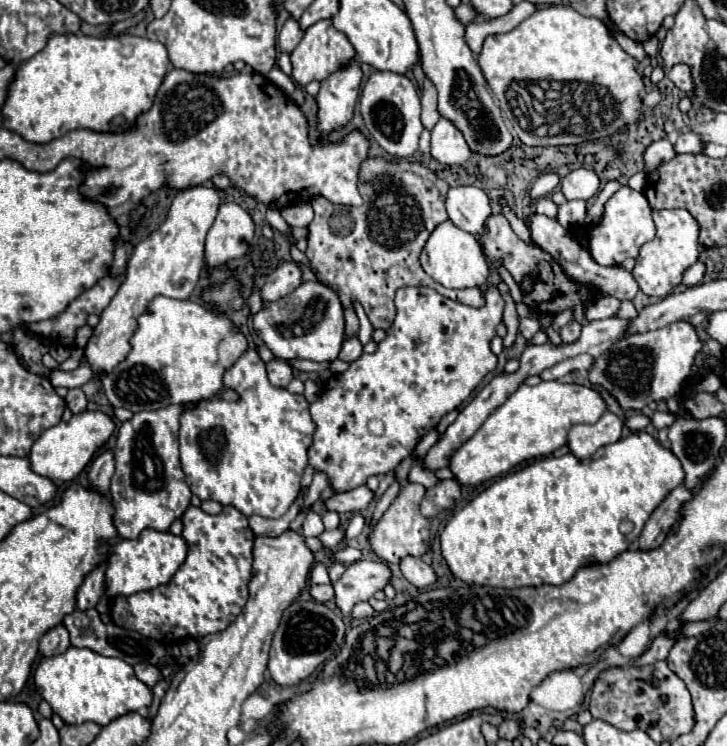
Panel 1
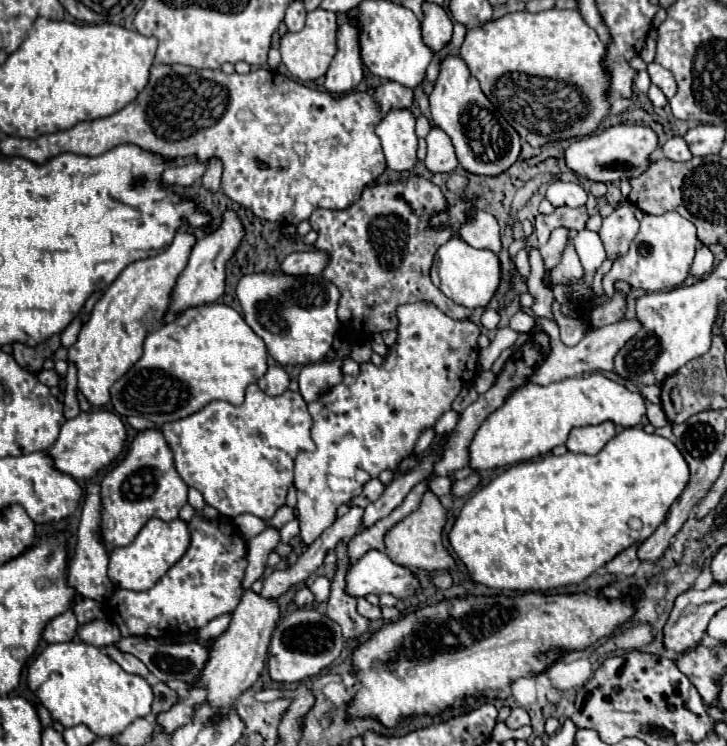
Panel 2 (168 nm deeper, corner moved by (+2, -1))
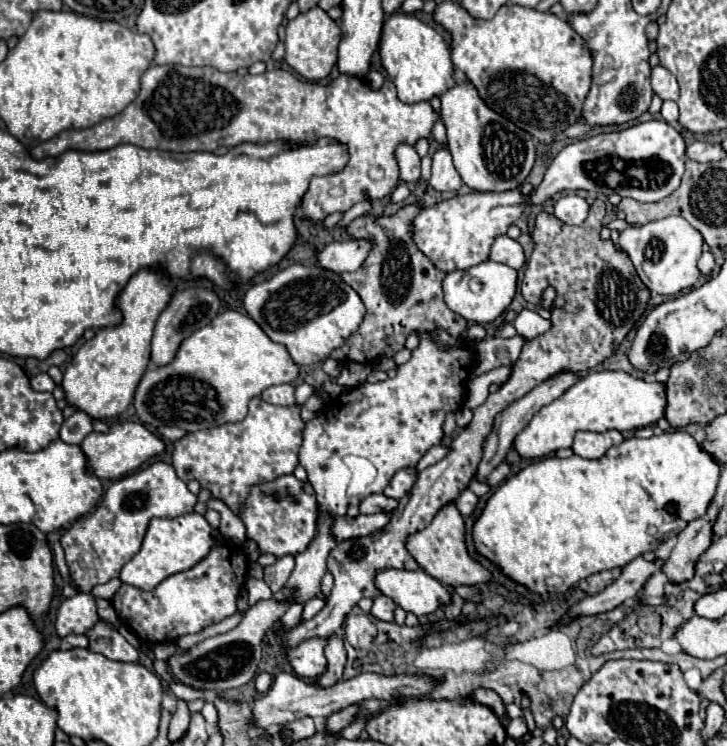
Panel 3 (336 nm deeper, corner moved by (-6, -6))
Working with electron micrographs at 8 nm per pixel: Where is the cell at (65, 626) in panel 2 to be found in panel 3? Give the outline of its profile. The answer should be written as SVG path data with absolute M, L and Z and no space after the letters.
M75 594L73 598L67 598L61 602L57 610L55 628L57 628L57 634L65 638L67 634L83 634L97 620L99 616L97 616L95 598L91 594Z

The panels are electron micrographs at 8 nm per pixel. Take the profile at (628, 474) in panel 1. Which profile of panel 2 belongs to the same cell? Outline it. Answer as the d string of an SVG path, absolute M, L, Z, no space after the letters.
M629 427L617 433L593 457L567 451L561 457L545 455L509 467L463 505L449 531L449 543L467 567L471 579L487 587L551 591L565 585L577 585L635 541L643 542L653 535L687 481L689 467L669 439Z

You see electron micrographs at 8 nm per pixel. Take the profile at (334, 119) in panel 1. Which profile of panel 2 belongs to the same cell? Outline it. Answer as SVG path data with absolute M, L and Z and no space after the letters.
M341 13L337 29L337 55L333 57L327 75L325 75L325 91L333 95L347 95L355 91L355 87L363 79L363 65L359 57L359 41L355 23Z

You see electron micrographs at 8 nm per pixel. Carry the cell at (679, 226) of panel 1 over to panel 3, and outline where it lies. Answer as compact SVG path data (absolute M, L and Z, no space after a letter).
M667 216L665 220L657 220L639 228L625 228L619 234L619 246L629 254L639 278L651 292L675 296L691 288L701 276L697 260L701 256L703 236L681 216Z

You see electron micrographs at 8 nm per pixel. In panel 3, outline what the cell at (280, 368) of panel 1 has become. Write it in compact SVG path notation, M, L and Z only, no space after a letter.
M279 384L279 386L271 386L267 388L261 398L269 404L277 404L277 406L293 406L295 404L295 388L291 384Z

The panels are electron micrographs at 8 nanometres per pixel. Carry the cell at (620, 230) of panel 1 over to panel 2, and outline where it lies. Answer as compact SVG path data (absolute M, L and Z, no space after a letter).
M621 199L619 203L615 203L615 211L603 217L599 237L607 251L607 259L621 259L629 251L633 239L637 237L639 221L635 217L635 209L637 207L629 199Z

